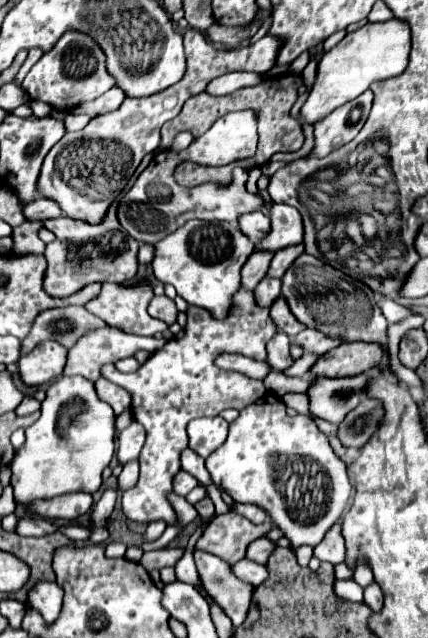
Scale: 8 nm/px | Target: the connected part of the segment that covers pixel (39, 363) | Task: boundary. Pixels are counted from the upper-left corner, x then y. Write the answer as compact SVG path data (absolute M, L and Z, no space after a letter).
M57 341L39 343L29 355L17 361L19 377L27 387L39 387L61 377L67 361L67 349Z

